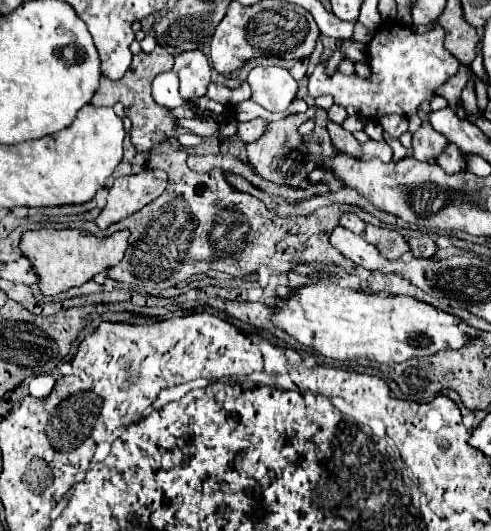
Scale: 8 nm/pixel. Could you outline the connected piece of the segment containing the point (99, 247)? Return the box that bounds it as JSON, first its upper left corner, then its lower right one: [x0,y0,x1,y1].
[20,229,130,295]

